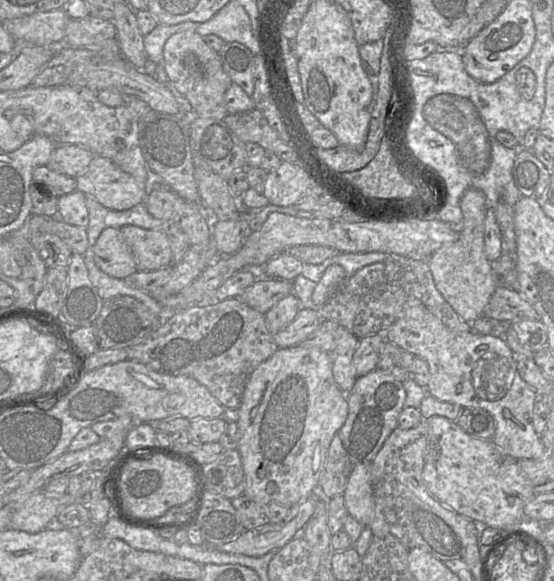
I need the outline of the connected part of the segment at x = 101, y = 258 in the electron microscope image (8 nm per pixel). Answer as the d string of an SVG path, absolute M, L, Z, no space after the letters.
M117 228L104 229L95 245L95 264L111 277L127 280L138 271L131 248Z

